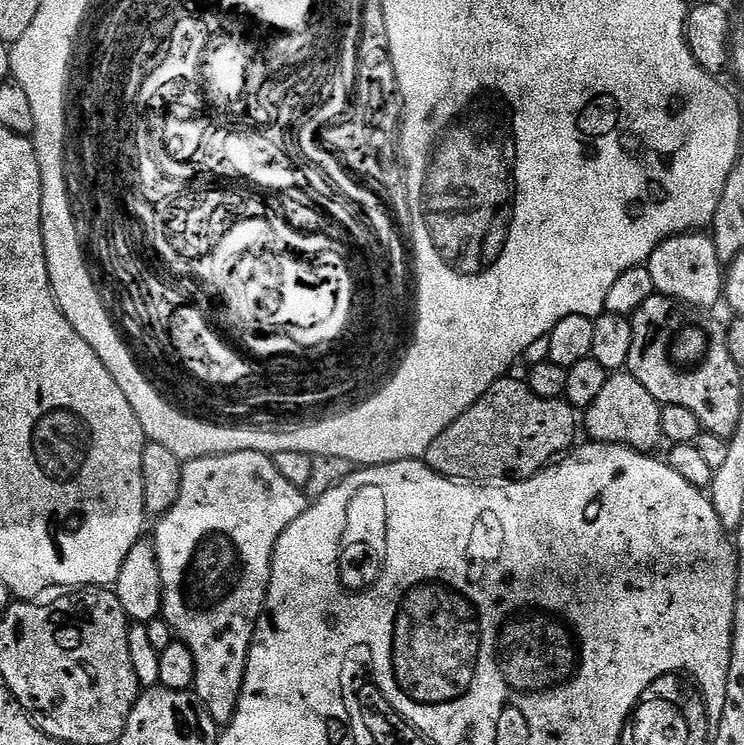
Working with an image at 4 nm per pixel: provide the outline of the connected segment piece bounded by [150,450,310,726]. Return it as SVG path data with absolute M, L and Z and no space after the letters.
M242 450L234 454L207 456L206 458L187 461L182 467L182 486L180 487L179 498L174 502L174 506L170 506L168 512L165 512L155 521L156 537L151 537L150 543L156 549L158 574L162 578L162 606L160 607L162 619L172 627L173 637L179 643L186 645L190 654L194 654L194 666L196 667L194 691L202 702L206 714L210 714L210 718L217 726L230 723L236 713L238 698L244 681L246 662L248 661L248 651L252 645L252 635L255 634L256 624L264 611L264 599L268 593L274 546L278 542L278 538L282 538L286 526L290 526L290 522L294 522L294 518L301 516L308 509L309 503L310 501L305 496L303 488L294 486L290 482L286 482L286 478L282 478L273 457L267 456L264 452Z

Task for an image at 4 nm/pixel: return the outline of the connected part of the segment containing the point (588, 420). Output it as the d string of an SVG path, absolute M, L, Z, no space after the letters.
M631 374L609 375L606 386L598 393L598 398L583 413L582 428L588 431L587 439L598 444L625 444L638 452L651 453L656 443L661 443L660 409L656 401Z

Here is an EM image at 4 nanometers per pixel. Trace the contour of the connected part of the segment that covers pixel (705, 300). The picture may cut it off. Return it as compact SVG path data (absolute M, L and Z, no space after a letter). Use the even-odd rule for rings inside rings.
M703 231L685 232L663 240L650 254L646 267L653 289L661 296L692 308L712 308L721 303L725 277L722 261L717 257L711 235Z

